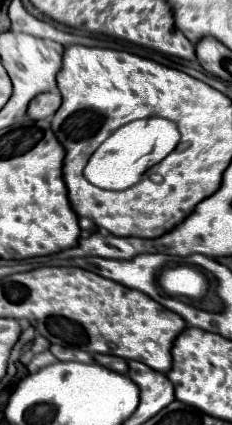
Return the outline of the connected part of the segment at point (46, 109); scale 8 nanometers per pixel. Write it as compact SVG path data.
M41 93L37 95L31 103L29 103L29 119L37 121L37 119L45 119L49 115L53 115L61 105L61 95L59 93Z

